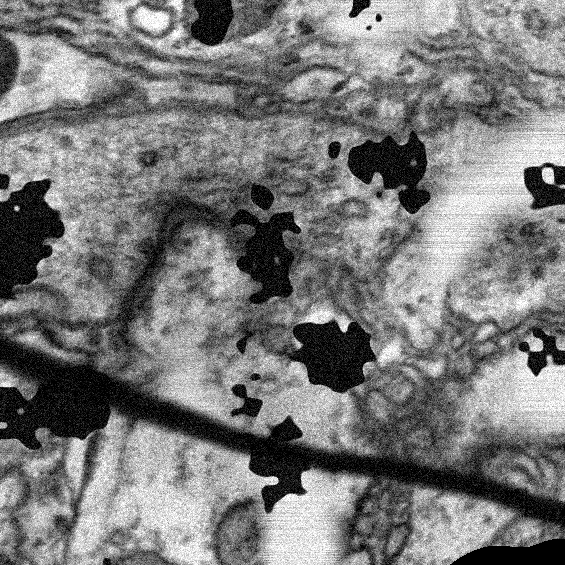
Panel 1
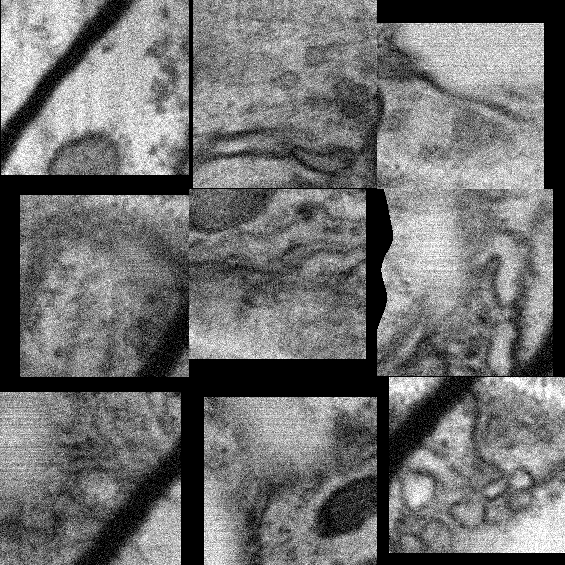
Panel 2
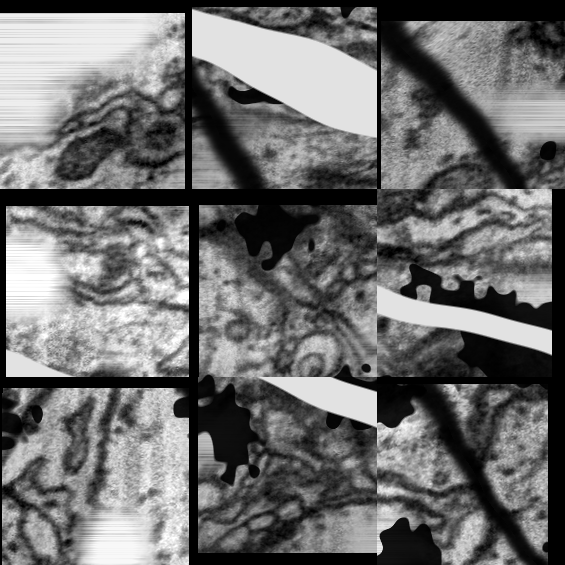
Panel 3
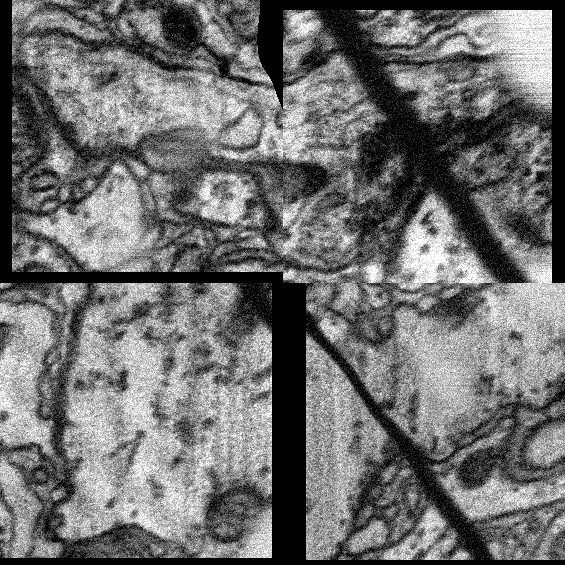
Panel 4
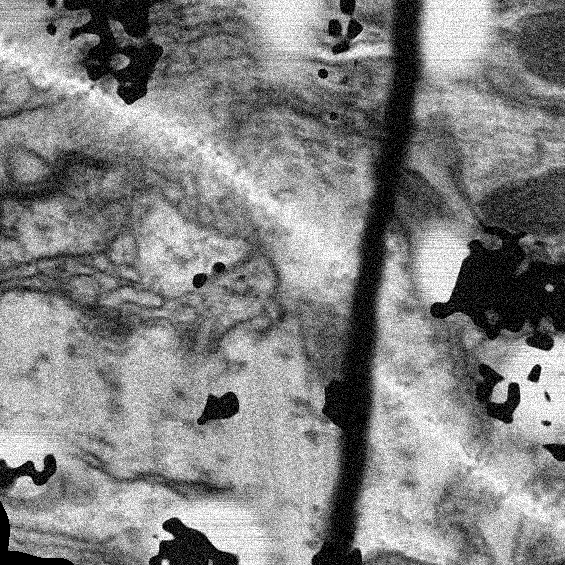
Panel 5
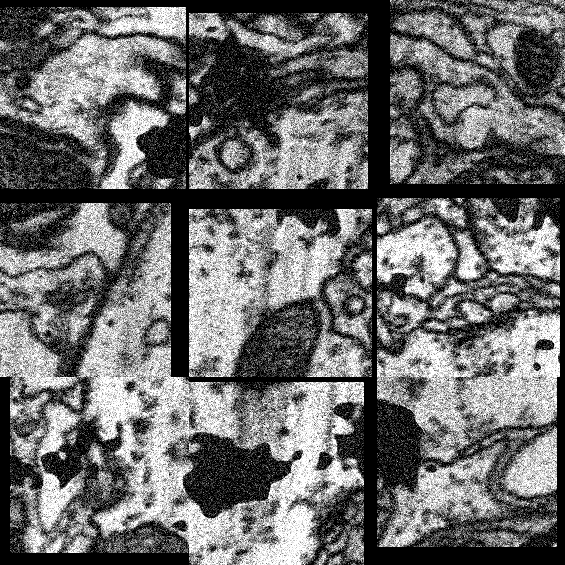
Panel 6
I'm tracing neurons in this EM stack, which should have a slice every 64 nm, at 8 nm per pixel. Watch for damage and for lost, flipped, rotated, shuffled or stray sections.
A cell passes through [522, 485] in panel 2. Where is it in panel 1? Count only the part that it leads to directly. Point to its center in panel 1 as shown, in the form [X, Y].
[488, 331]

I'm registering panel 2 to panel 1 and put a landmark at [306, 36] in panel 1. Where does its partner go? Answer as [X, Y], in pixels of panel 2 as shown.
[306, 221]

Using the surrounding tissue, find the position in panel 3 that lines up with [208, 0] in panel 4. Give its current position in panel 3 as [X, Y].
[146, 229]

